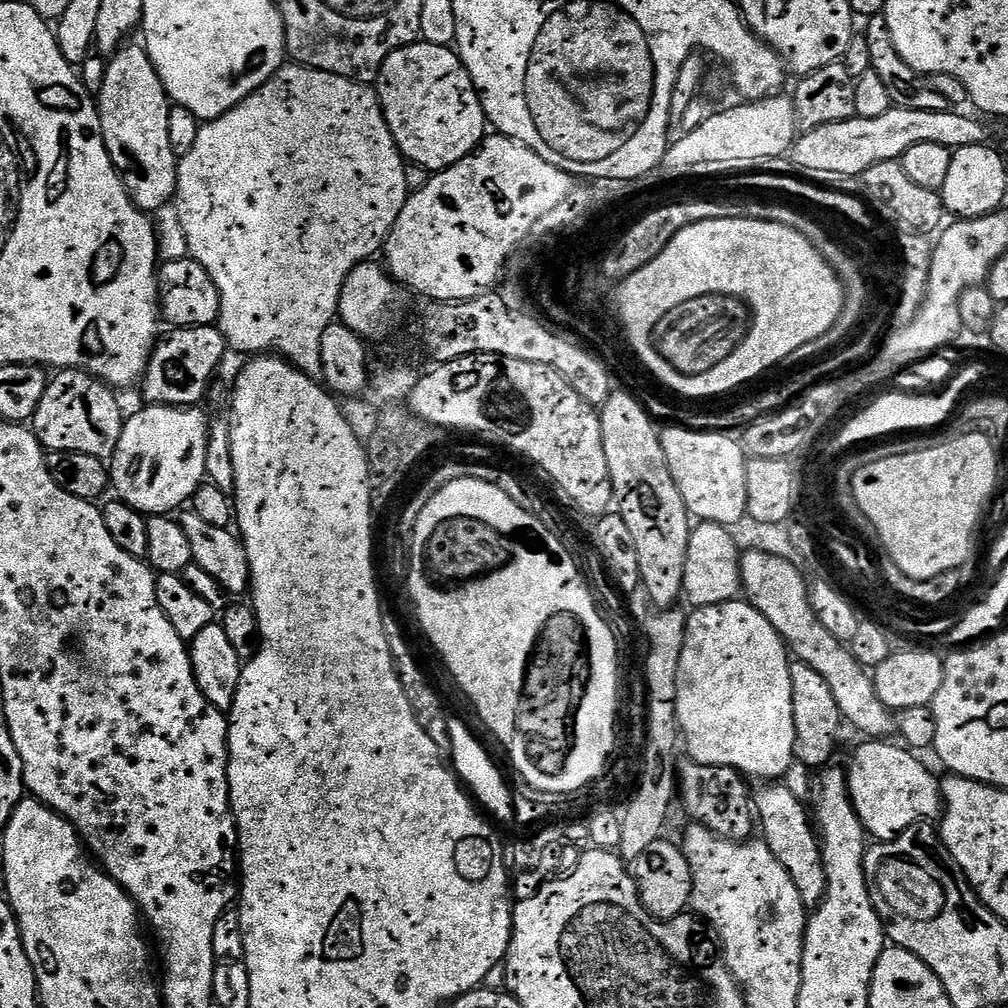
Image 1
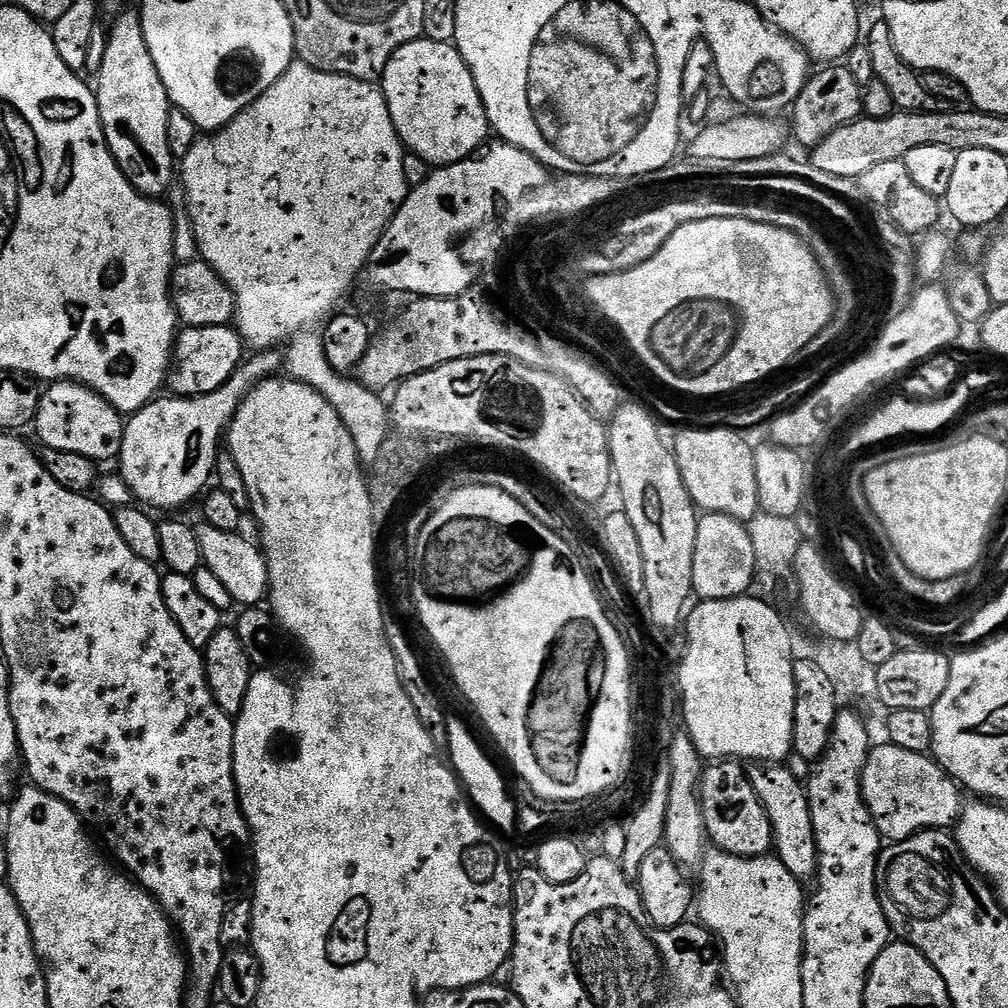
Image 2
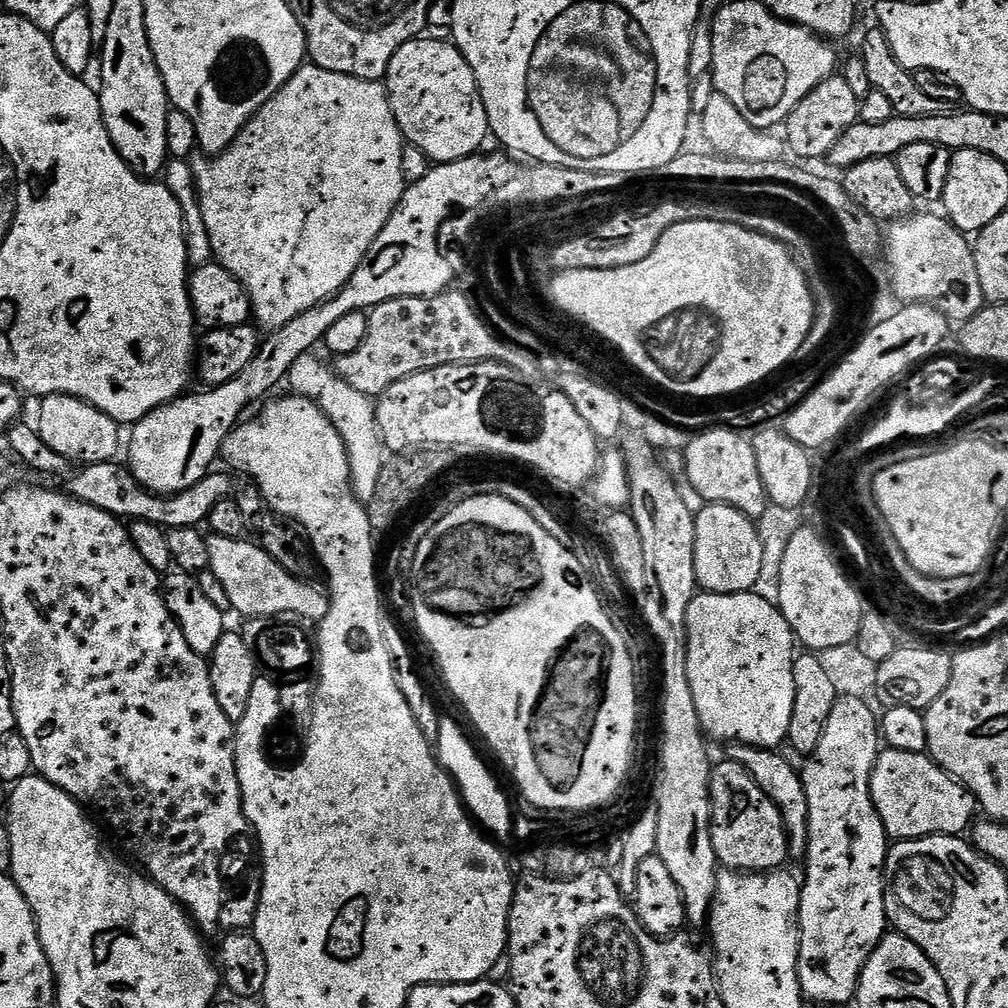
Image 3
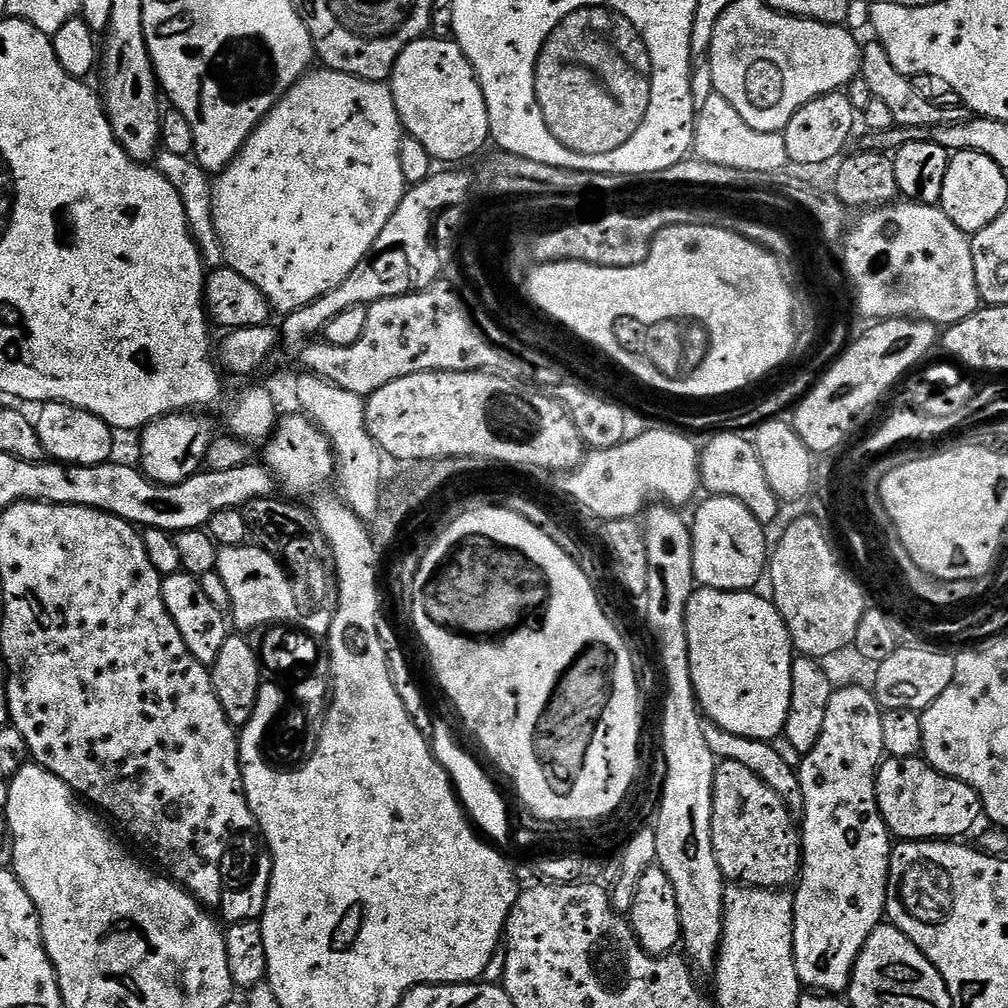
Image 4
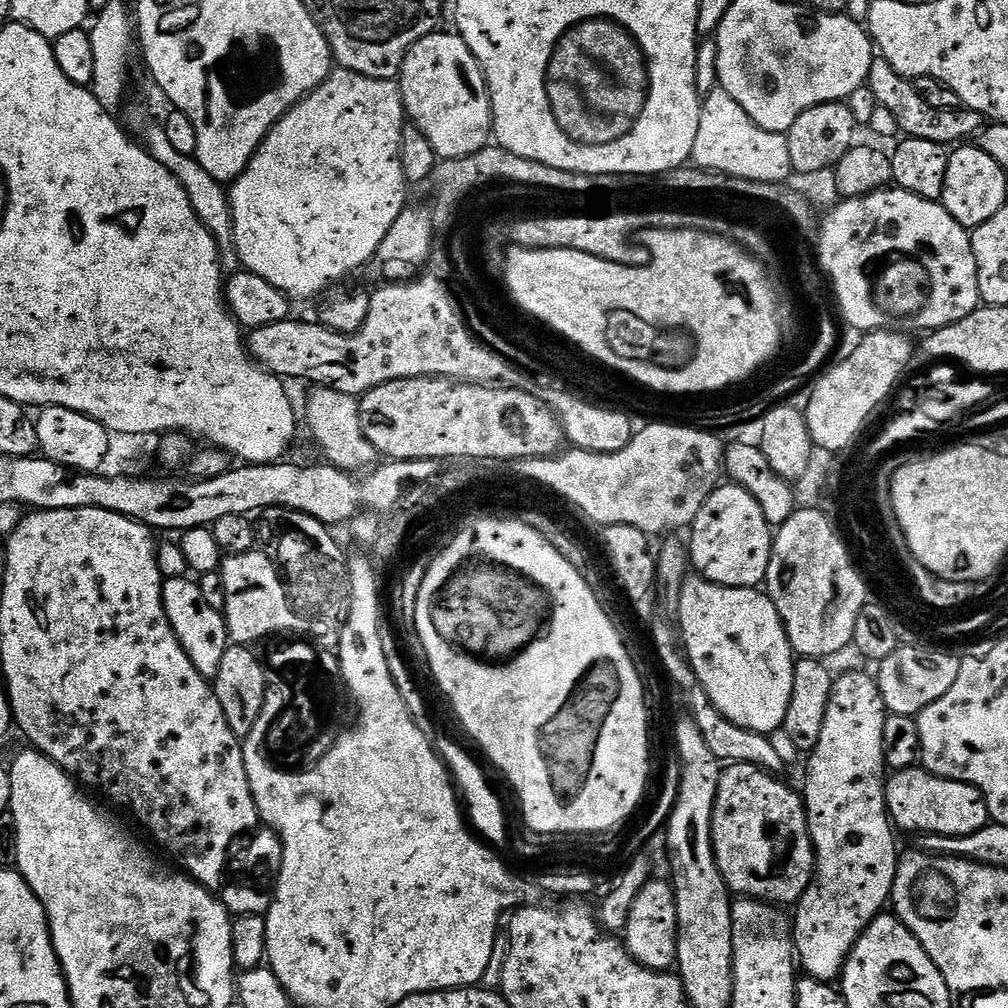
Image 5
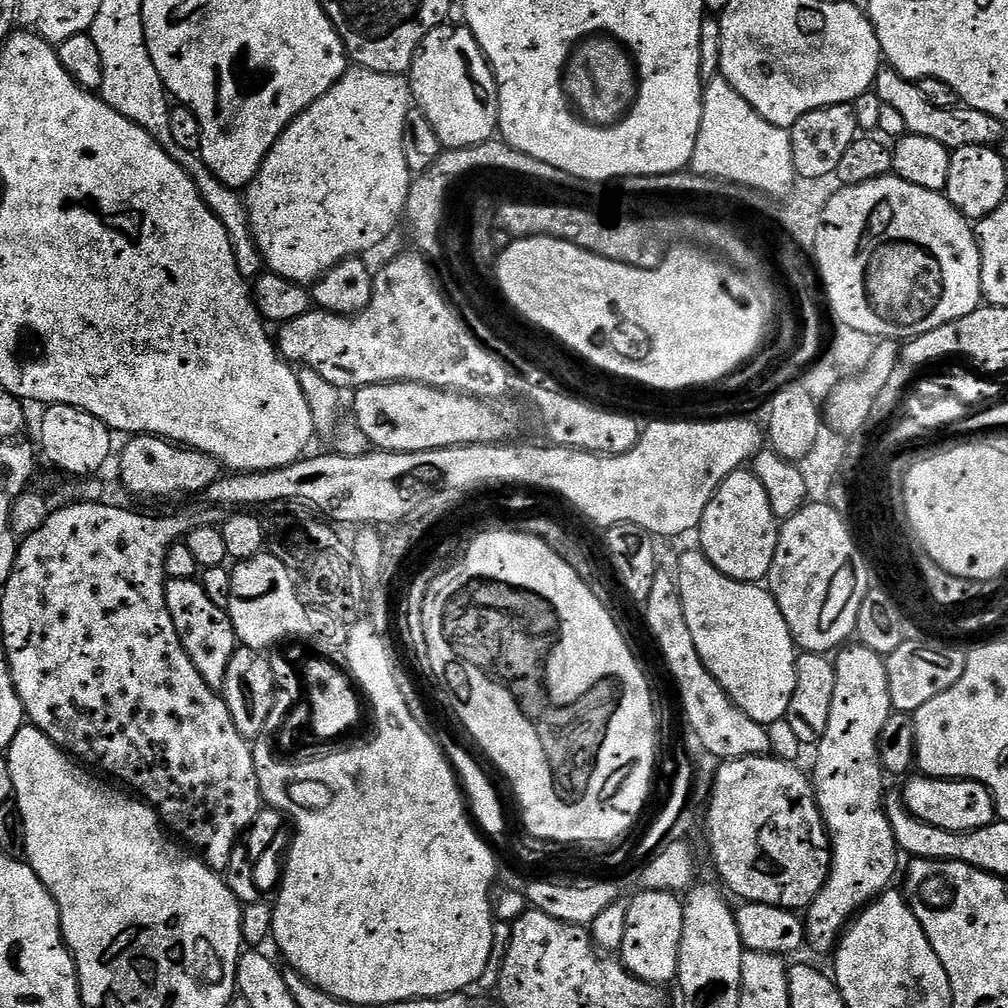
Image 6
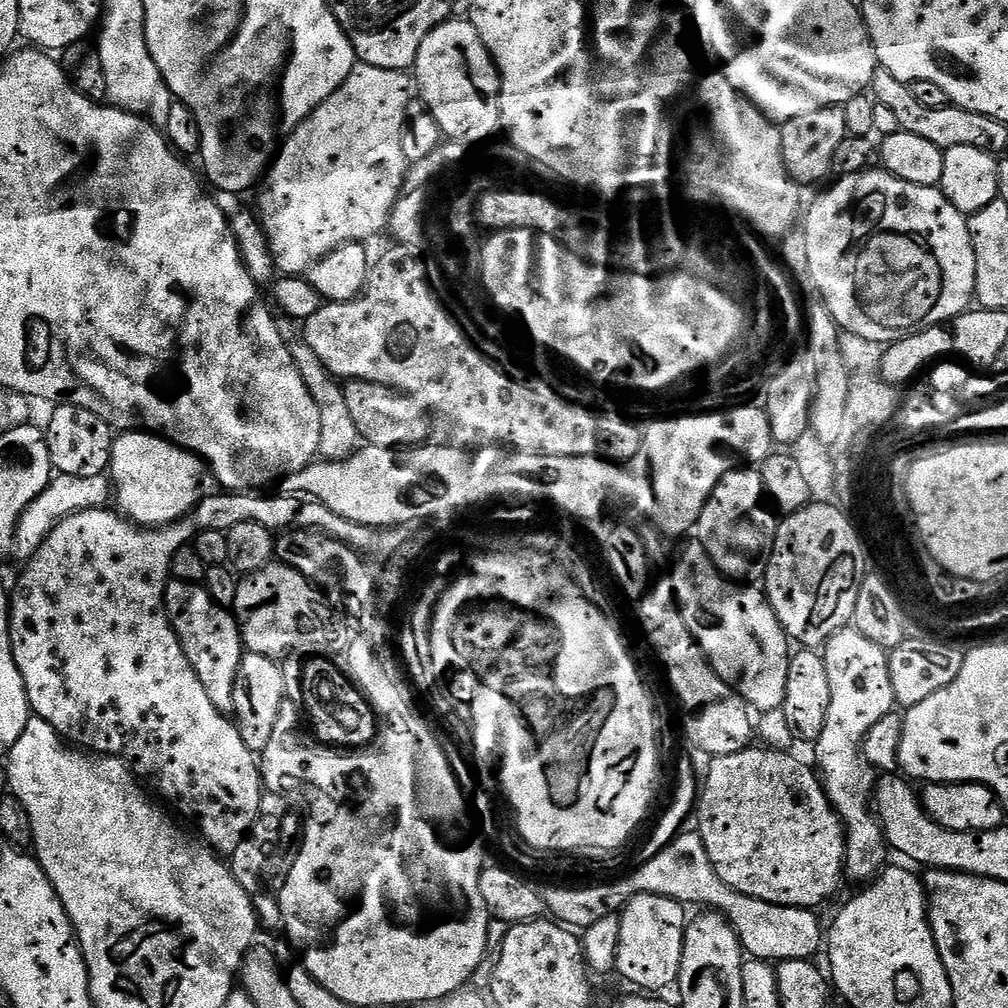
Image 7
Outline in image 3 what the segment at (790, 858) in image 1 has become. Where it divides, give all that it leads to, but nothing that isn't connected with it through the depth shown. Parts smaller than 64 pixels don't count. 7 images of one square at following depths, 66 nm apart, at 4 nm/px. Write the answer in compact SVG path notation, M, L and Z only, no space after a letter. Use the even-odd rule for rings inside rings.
M735 742L727 745L727 759L738 762L754 782L774 802L778 808L778 814L782 816L784 830L788 835L788 855L793 861L803 861L808 855L808 819L810 818L810 806L806 802L806 786L801 773L794 770L794 766L784 757L783 751L771 748L751 748L748 744Z

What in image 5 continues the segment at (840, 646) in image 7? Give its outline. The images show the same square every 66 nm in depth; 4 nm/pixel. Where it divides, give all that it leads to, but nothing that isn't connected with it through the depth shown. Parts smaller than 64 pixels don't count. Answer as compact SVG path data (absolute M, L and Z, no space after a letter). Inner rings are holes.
M864 672L837 675L822 726L822 738L818 738L815 748L807 757L808 777L804 780L802 795L808 813L808 833L812 836L812 847L816 849L816 870L811 886L795 905L796 920L794 916L791 929L799 967L815 980L832 982L839 977L844 970L844 961L856 945L856 939L864 933L874 917L885 911L892 895L898 851L896 852L897 833L884 802L885 719L886 709L882 694L871 675L867 676Z

